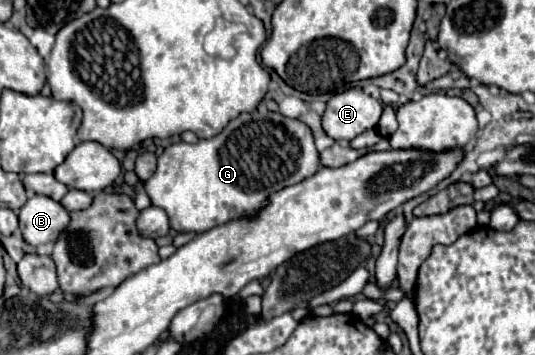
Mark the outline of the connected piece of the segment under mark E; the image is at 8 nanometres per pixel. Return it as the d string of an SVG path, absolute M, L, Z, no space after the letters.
M359 88L335 94L323 114L323 130L333 140L351 140L377 126L383 104Z

